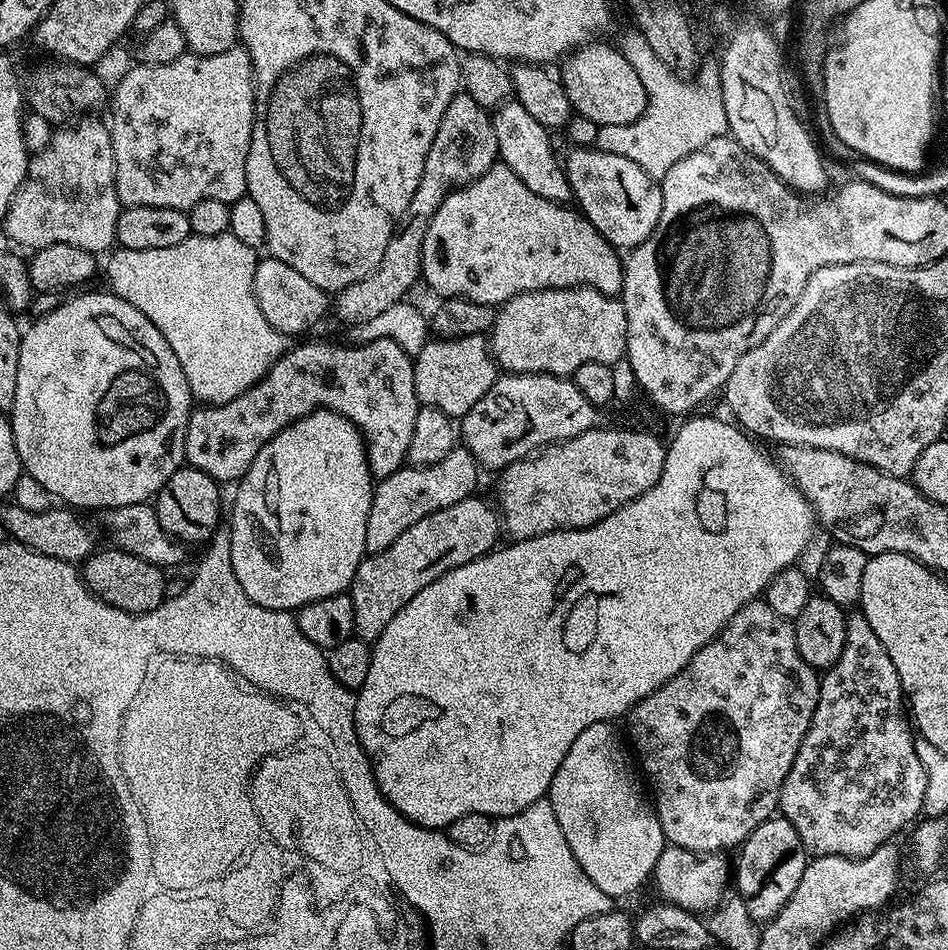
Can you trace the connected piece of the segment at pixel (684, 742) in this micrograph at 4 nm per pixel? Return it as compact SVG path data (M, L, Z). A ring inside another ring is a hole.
M757 598L757 599L754 599L754 600L752 600L752 601L750 601L750 602L749 602L749 604L747 604L747 605L746 605L746 606L742 606L742 610L738 610L738 614L734 614L734 618L730 618L730 622L729 622L729 623L728 623L728 625L726 625L726 627L725 627L725 628L724 628L724 629L723 629L723 630L721 630L721 632L720 632L720 633L719 633L719 634L717 634L717 636L716 636L716 638L715 638L715 639L714 639L714 640L712 640L712 641L710 641L710 643L709 643L709 644L707 644L707 645L706 645L706 646L702 646L702 650L698 650L698 654L694 654L694 658L690 658L690 662L689 662L689 663L688 663L688 665L686 665L686 666L685 666L685 668L683 668L683 669L682 669L682 670L681 670L681 672L679 672L679 673L678 673L678 675L676 675L676 676L675 676L675 677L674 677L674 678L670 678L670 682L666 682L666 683L665 683L665 684L664 684L664 685L662 685L662 687L661 687L661 688L659 688L659 689L658 689L658 690L654 690L654 691L653 691L653 692L651 692L651 693L650 693L650 694L649 694L649 696L647 696L647 697L646 697L646 698L642 698L642 699L641 699L641 700L639 700L639 701L638 701L638 702L637 702L637 703L636 703L636 705L635 705L635 706L633 706L633 707L632 707L632 709L631 709L631 710L629 710L629 712L628 712L628 713L627 713L627 714L626 714L626 721L627 721L627 720L628 720L628 736L629 736L629 737L628 737L628 736L627 736L627 739L628 739L628 740L629 740L629 741L630 741L630 744L631 744L631 740L630 740L630 739L632 739L632 744L633 744L633 745L632 745L632 744L631 744L631 747L632 747L632 748L633 748L633 749L634 749L634 756L635 756L635 759L636 759L636 760L637 760L637 761L638 761L638 764L639 764L639 767L640 767L640 768L641 768L641 769L642 769L642 772L643 772L643 775L644 775L644 776L645 776L645 777L646 777L646 780L647 780L647 783L648 783L648 784L649 784L649 785L650 785L650 788L651 788L651 784L650 784L650 783L652 783L652 788L653 788L653 790L654 790L654 791L656 791L656 796L655 796L655 795L654 795L654 807L655 807L655 810L656 810L656 816L657 816L657 818L659 818L659 820L660 820L660 825L661 825L661 826L662 826L662 834L663 834L663 835L664 835L664 839L665 839L665 841L667 841L667 843L668 843L668 844L669 844L669 845L671 845L671 847L673 847L673 848L685 848L685 849L686 849L686 851L687 851L687 852L689 852L689 853L690 853L690 854L720 854L720 853L723 853L723 852L724 852L724 851L725 851L725 850L728 850L728 849L724 849L724 848L732 848L732 847L733 847L733 848L732 848L732 849L735 849L735 848L736 848L736 847L737 847L737 846L739 846L739 845L741 845L741 844L743 844L743 843L744 843L744 840L745 840L745 838L747 838L747 836L749 836L749 835L750 835L750 833L751 833L751 832L752 832L752 831L753 831L753 830L754 830L754 829L756 829L756 828L757 828L757 827L758 827L758 826L762 826L762 822L766 822L766 821L767 821L767 820L771 820L771 819L772 819L772 817L773 817L773 816L775 816L775 815L777 815L777 812L778 812L778 809L779 809L779 807L780 807L780 795L781 795L781 794L782 794L782 782L786 782L786 774L790 774L790 766L794 766L794 754L798 754L798 746L802 746L802 738L806 738L806 730L807 730L807 729L808 729L808 727L809 727L809 726L810 726L810 722L811 722L811 721L812 721L812 719L813 719L813 718L814 718L814 710L815 710L815 709L816 709L816 707L817 707L817 706L818 706L818 694L819 694L819 693L820 693L820 681L821 681L821 677L820 677L820 676L819 676L819 675L818 675L818 672L817 672L817 669L814 669L814 668L811 668L811 667L810 667L810 665L808 665L808 664L807 664L807 662L805 662L805 661L804 661L804 659L803 659L803 658L802 658L802 654L801 654L801 653L800 653L800 651L799 651L799 650L798 650L798 642L797 642L797 641L796 641L796 630L795 630L795 627L794 627L794 624L793 624L793 621L791 621L791 620L787 620L787 619L786 619L786 618L782 618L782 617L781 617L781 616L779 616L779 615L778 615L778 614L774 614L774 610L770 610L770 606L769 606L769 605L768 605L768 604L765 604L765 603L764 603L764 601L763 601L763 599L760 599L760 598Z

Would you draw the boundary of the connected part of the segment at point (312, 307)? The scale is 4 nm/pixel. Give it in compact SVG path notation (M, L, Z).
M271 258L257 259L252 281L254 282L254 298L258 302L258 310L262 310L262 318L266 318L266 322L270 322L270 326L274 326L274 330L278 330L286 337L295 338L299 332L310 331L323 318L324 311L327 308L329 311L329 293L314 286L314 282L309 282L304 275L298 274L298 270L286 266L286 262L278 262Z

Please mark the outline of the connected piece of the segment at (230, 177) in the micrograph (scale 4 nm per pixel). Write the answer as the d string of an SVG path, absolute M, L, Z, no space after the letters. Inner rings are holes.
M243 46L226 50L222 54L213 56L198 56L185 54L179 56L174 62L165 64L137 63L137 68L132 68L116 84L116 89L111 89L110 104L112 100L112 120L110 131L112 133L112 149L116 159L116 193L124 208L134 206L154 206L155 208L169 208L179 212L187 212L198 202L206 198L218 198L218 202L234 203L238 198L246 195L248 183L246 182L246 154L250 150L250 138L256 121L256 79L252 73L250 54Z

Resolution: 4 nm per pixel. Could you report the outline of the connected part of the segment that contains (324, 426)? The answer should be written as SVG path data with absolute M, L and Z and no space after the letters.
M317 408L315 412L298 418L290 426L286 426L278 434L274 434L274 438L270 438L270 442L266 442L262 446L262 450L258 450L258 458L254 458L254 462L250 462L250 470L246 470L246 474L235 485L236 501L232 504L232 521L230 521L232 530L230 558L234 566L234 574L245 594L254 602L258 602L258 606L286 612L301 608L304 604L315 600L347 593L352 587L354 574L366 555L364 550L366 518L370 514L373 487L374 477L371 470L368 469L368 449L364 438L360 434L360 429L342 414L332 412L328 408Z

